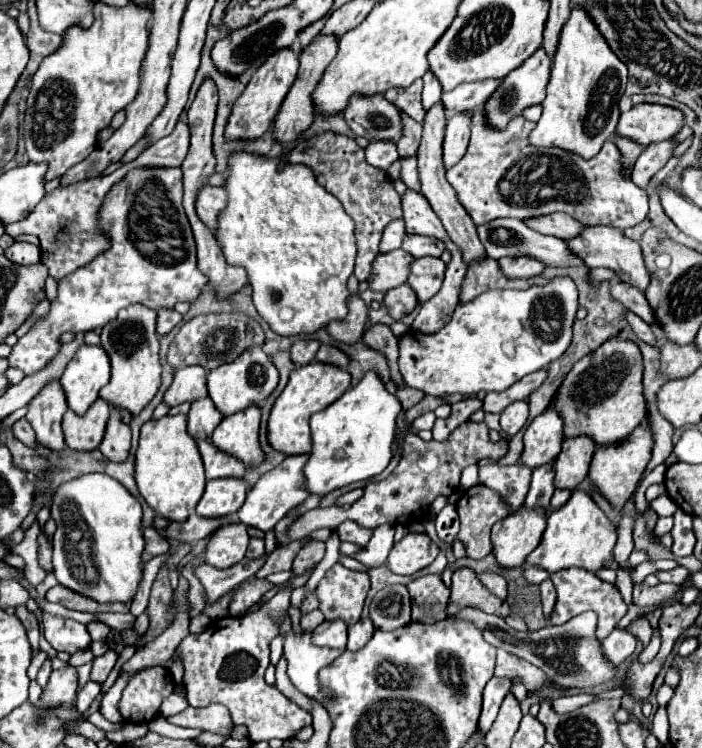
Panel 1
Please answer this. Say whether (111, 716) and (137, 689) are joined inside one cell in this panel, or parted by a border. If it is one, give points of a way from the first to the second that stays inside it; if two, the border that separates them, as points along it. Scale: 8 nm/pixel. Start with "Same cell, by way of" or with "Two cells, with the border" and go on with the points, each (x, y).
Two cells, with the border (125, 722), (119, 709), (119, 703), (124, 688), (137, 674), (137, 671)

